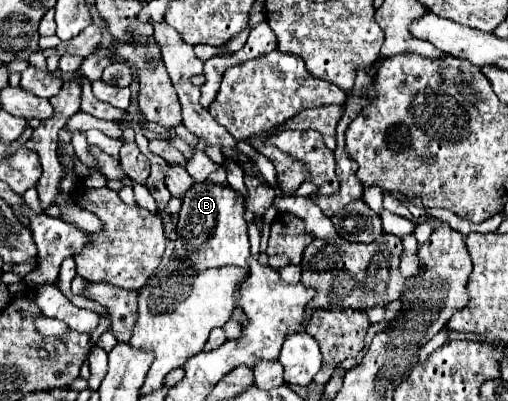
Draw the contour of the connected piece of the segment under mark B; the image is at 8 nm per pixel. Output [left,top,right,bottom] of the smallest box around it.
[174,181,250,271]

